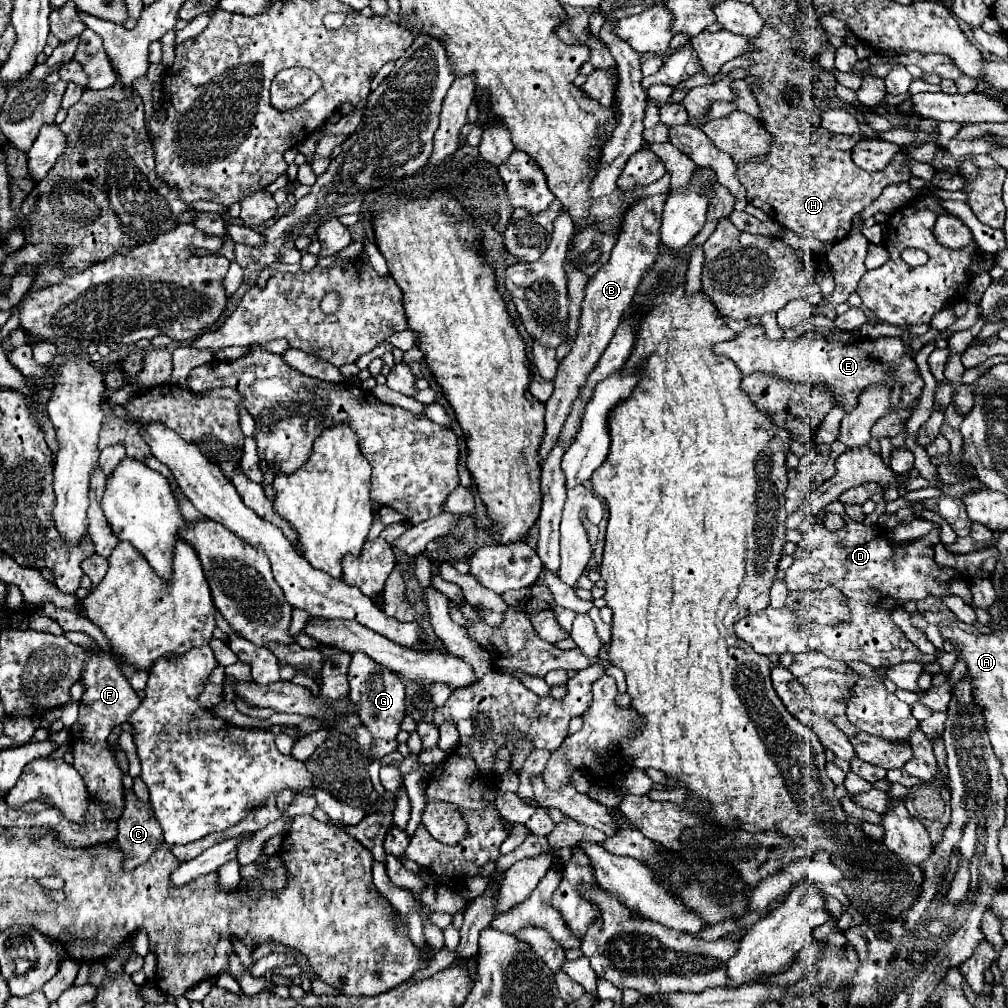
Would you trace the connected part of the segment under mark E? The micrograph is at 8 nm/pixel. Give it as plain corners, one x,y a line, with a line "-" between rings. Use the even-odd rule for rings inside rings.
760,324
748,326
738,334
738,340
716,344
716,354
728,356
744,376
752,372
770,372
786,380
796,380
804,384
828,384
834,392
834,404
842,402
846,412
858,404
858,392
862,388
884,382
886,370
896,372
896,382
904,382
902,400
896,410
910,406
916,398
920,398
924,380
916,374
916,362
904,356
904,344
898,338
878,338
878,340
858,340
858,344
836,346
830,344
822,334
802,334
796,340
768,340
764,336
764,328

